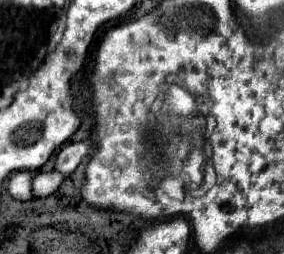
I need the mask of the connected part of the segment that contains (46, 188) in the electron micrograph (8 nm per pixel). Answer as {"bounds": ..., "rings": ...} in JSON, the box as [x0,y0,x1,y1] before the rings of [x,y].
{"bounds":[32,171,64,199],"rings":[[[40,171],[40,173],[36,173],[34,181],[32,181],[32,197],[38,199],[38,197],[52,195],[62,181],[64,181],[64,175],[56,173],[56,171],[48,171],[48,173]]]}

